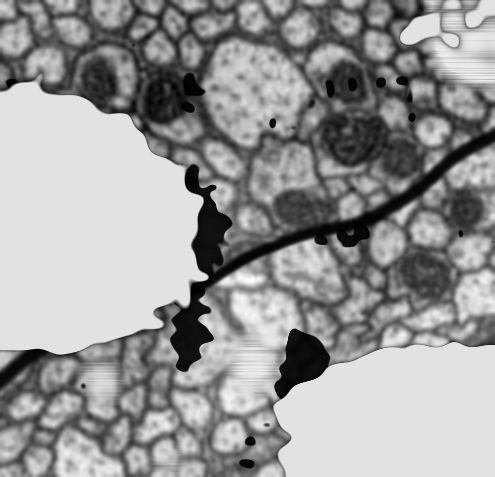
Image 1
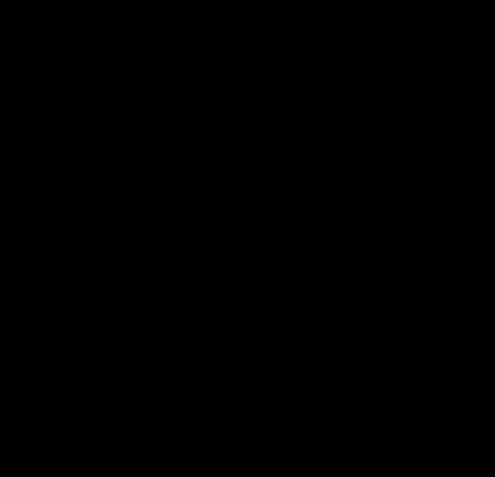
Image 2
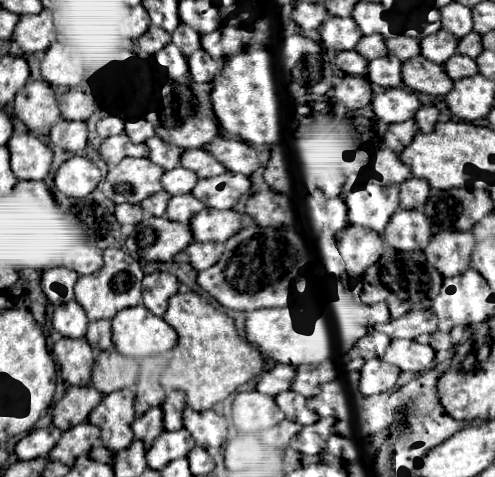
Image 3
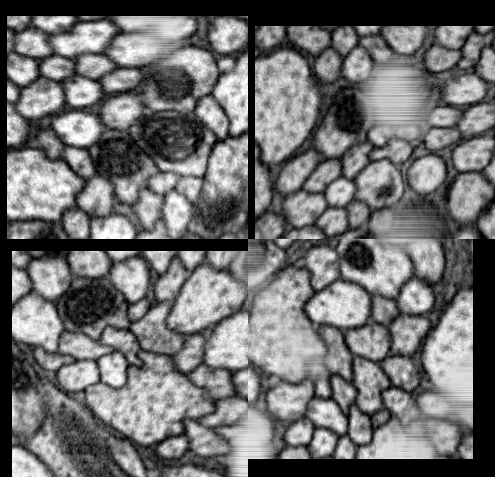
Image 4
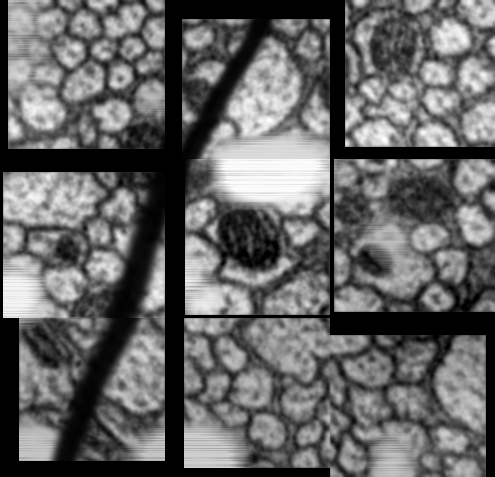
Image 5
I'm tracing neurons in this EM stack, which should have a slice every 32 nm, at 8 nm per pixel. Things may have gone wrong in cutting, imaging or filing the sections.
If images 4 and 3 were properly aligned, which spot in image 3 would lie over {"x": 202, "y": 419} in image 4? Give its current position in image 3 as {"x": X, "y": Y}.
{"x": 313, "y": 416}

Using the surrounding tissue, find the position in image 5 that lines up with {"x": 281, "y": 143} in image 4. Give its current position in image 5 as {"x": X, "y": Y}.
{"x": 259, "y": 120}

